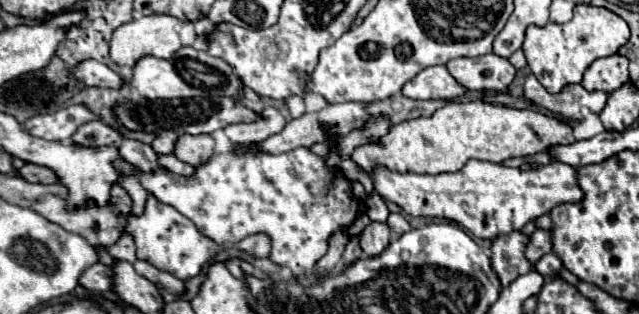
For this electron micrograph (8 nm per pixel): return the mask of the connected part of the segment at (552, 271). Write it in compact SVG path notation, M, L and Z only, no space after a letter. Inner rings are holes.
M549 252L535 264L535 270L541 272L545 278L557 278L561 274L561 270L563 270L563 262L559 262L557 254Z

